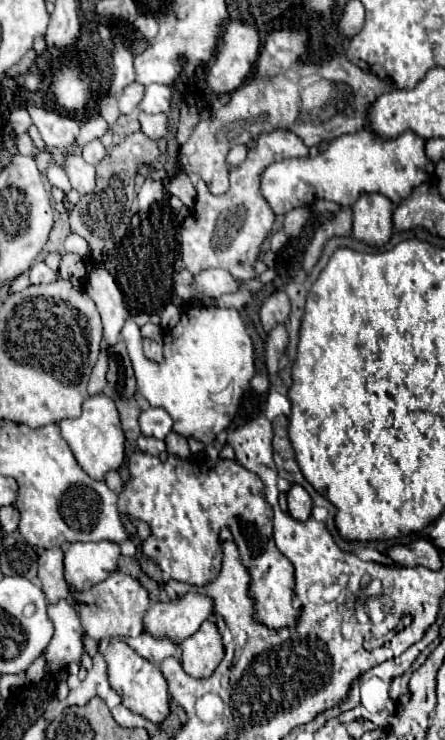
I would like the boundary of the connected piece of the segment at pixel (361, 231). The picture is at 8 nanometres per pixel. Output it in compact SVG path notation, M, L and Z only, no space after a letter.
M365 193L353 205L353 235L369 245L385 245L393 231L393 203L381 193Z

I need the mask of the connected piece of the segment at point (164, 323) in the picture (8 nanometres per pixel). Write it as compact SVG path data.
M169 303L168 306L165 306L160 313L160 326L163 327L163 331L169 331L175 323L179 322L180 316L180 309L173 303Z

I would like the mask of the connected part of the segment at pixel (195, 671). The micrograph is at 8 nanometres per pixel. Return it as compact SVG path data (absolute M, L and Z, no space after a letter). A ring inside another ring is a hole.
M203 621L197 633L179 643L183 669L193 677L209 677L223 659L223 643L213 621Z

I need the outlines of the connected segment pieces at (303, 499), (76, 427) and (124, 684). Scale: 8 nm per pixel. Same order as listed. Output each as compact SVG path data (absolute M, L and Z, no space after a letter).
M291 483L291 489L287 491L287 503L289 503L289 513L291 513L291 517L295 517L295 519L299 519L299 521L309 519L313 501L311 501L309 493L307 493L301 485Z
M105 393L89 395L83 401L83 413L77 419L63 419L59 423L61 435L67 441L69 449L73 451L77 463L81 469L93 477L93 479L103 479L109 469L117 469L123 459L125 459L125 439L123 431L119 431L119 413L113 403L113 399Z
M113 641L103 651L105 663L107 663L107 677L111 687L121 695L121 703L131 709L133 713L139 713L147 717L153 723L161 723L169 715L169 693L167 693L167 681L157 665L143 659L139 653L135 653L125 641Z

